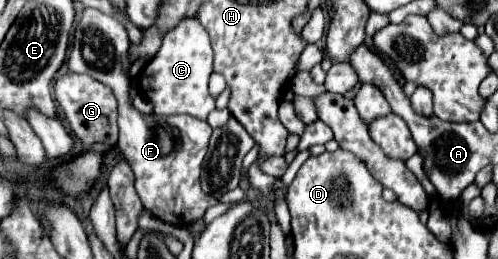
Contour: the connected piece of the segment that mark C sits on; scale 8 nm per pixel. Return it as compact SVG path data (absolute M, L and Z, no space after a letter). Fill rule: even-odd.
M185 17L173 29L163 33L161 49L139 75L139 89L145 99L155 105L157 115L187 113L197 119L207 119L207 115L215 109L215 99L209 95L207 89L211 73L213 49L209 43L209 35L195 17Z

